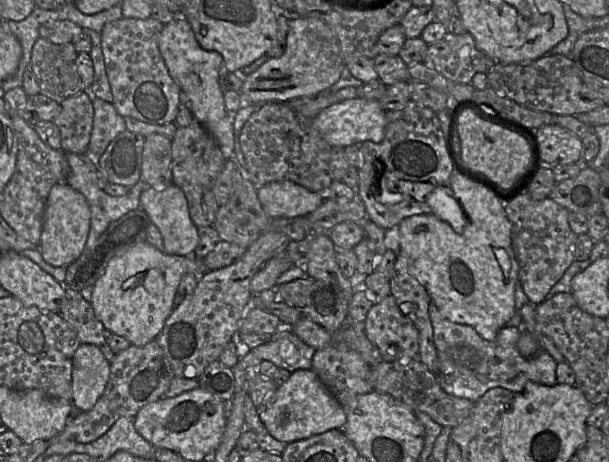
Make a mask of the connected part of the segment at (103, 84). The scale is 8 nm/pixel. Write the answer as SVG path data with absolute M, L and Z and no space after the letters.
M83 28L83 31L90 36L92 42L91 51L88 54L93 62L94 79L88 92L104 101L113 103L113 94L106 72L100 33L88 28Z

